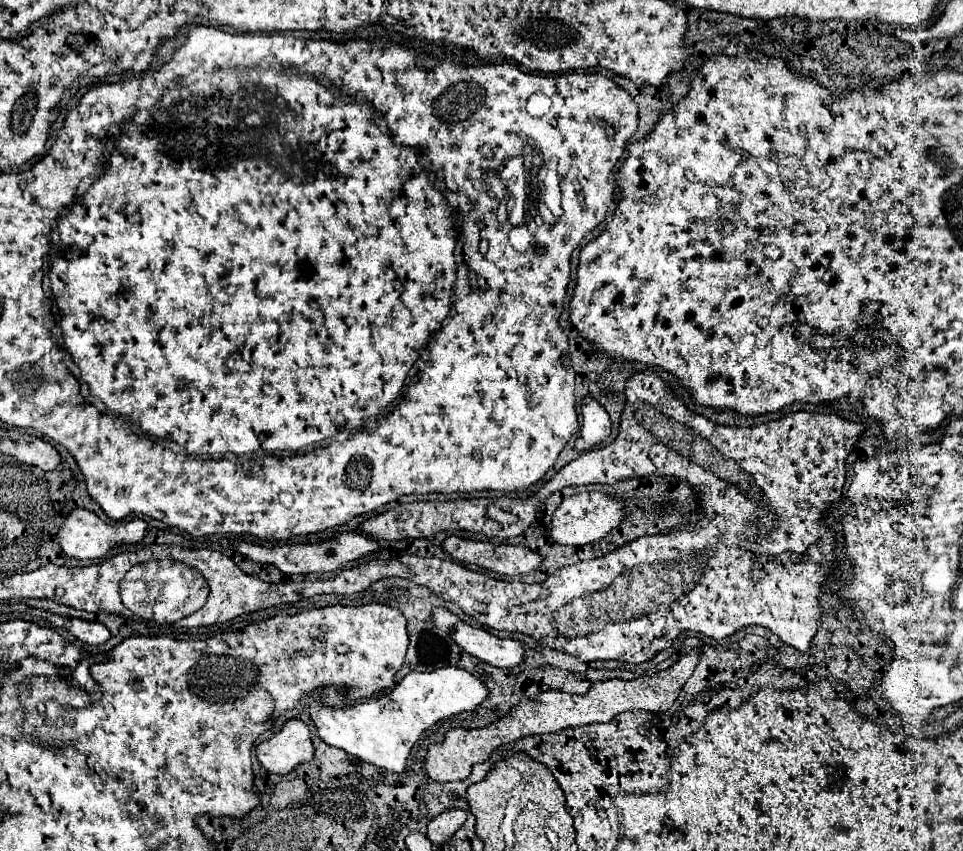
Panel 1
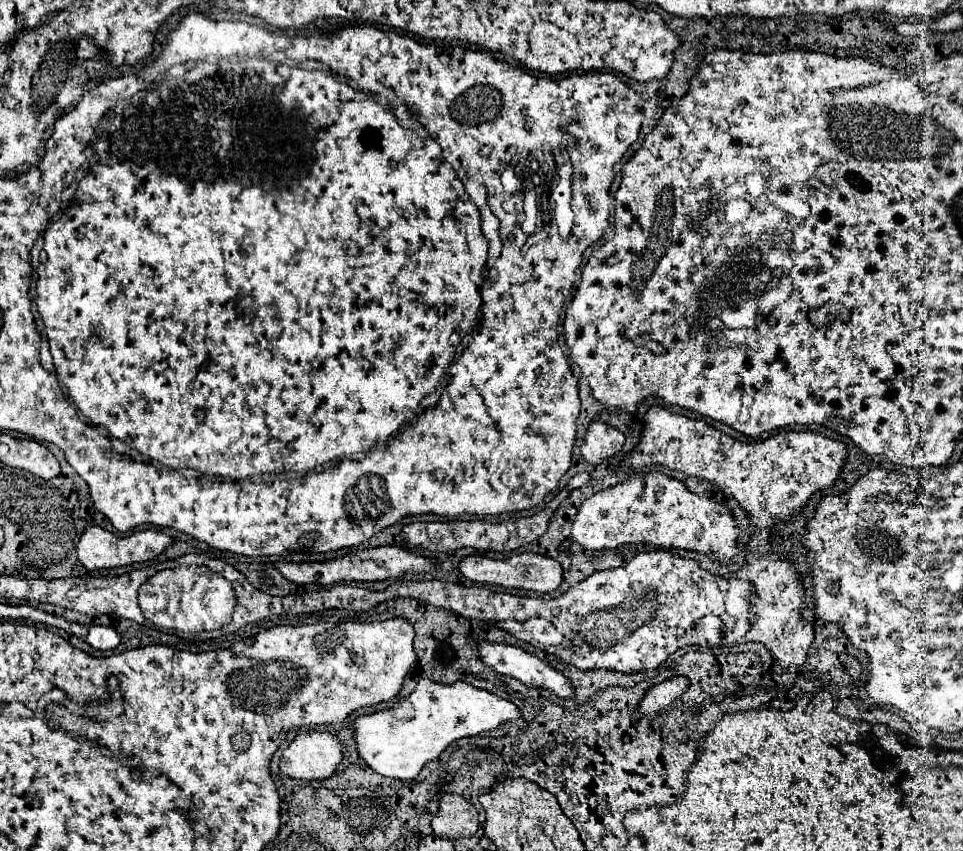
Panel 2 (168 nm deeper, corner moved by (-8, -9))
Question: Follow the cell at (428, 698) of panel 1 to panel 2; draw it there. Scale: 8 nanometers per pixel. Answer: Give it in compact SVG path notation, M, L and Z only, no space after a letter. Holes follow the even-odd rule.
M419 679L415 691L395 707L357 717L353 723L353 739L359 757L371 769L385 777L411 781L427 761L437 759L453 741L491 731L503 721L517 719L517 715L519 711L513 703L465 681L443 685L431 679Z

